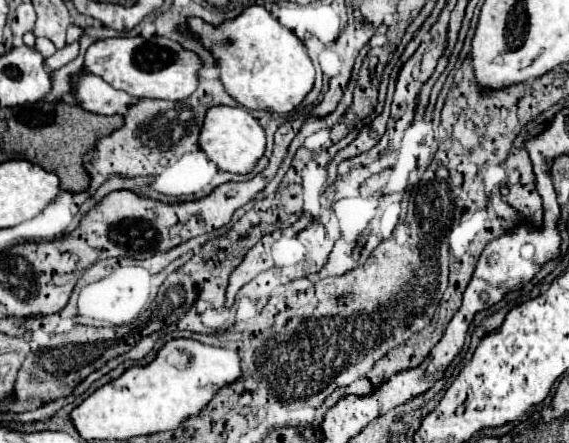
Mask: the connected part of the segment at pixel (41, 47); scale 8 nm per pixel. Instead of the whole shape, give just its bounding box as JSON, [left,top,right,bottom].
[35,37,57,58]

